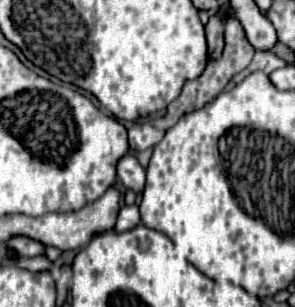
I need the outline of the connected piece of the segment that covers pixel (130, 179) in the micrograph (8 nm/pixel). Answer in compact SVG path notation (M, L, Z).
M126 155L120 159L118 163L118 179L132 189L136 195L142 195L144 191L144 181L146 181L146 171L140 167L140 163L136 161L136 157Z

